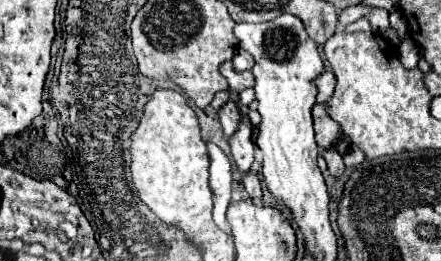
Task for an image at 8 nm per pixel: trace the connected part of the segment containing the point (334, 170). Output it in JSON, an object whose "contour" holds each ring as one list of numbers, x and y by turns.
{"contour":[[323,150,323,158,329,166,329,174,333,178,339,178,343,172,345,172,345,164,343,164,343,158,337,150]]}

